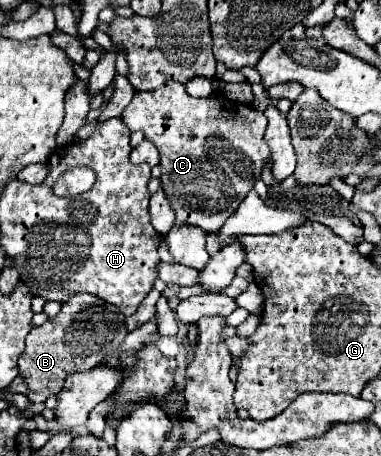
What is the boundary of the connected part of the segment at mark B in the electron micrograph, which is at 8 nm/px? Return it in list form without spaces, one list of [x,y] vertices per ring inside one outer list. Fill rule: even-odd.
[[[74,294],[62,310],[50,318],[46,324],[36,326],[26,336],[26,350],[22,352],[18,366],[20,374],[28,384],[28,398],[32,402],[46,402],[48,396],[58,394],[64,388],[64,380],[78,372],[90,370],[104,362],[108,354],[114,354],[120,348],[120,342],[128,336],[124,326],[126,316],[112,304],[94,298],[92,294]]]

